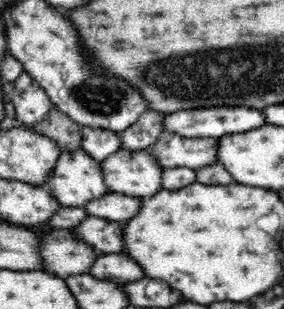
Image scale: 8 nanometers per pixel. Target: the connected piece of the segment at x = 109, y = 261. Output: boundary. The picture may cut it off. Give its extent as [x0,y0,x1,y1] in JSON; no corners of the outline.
[89,254,145,284]

